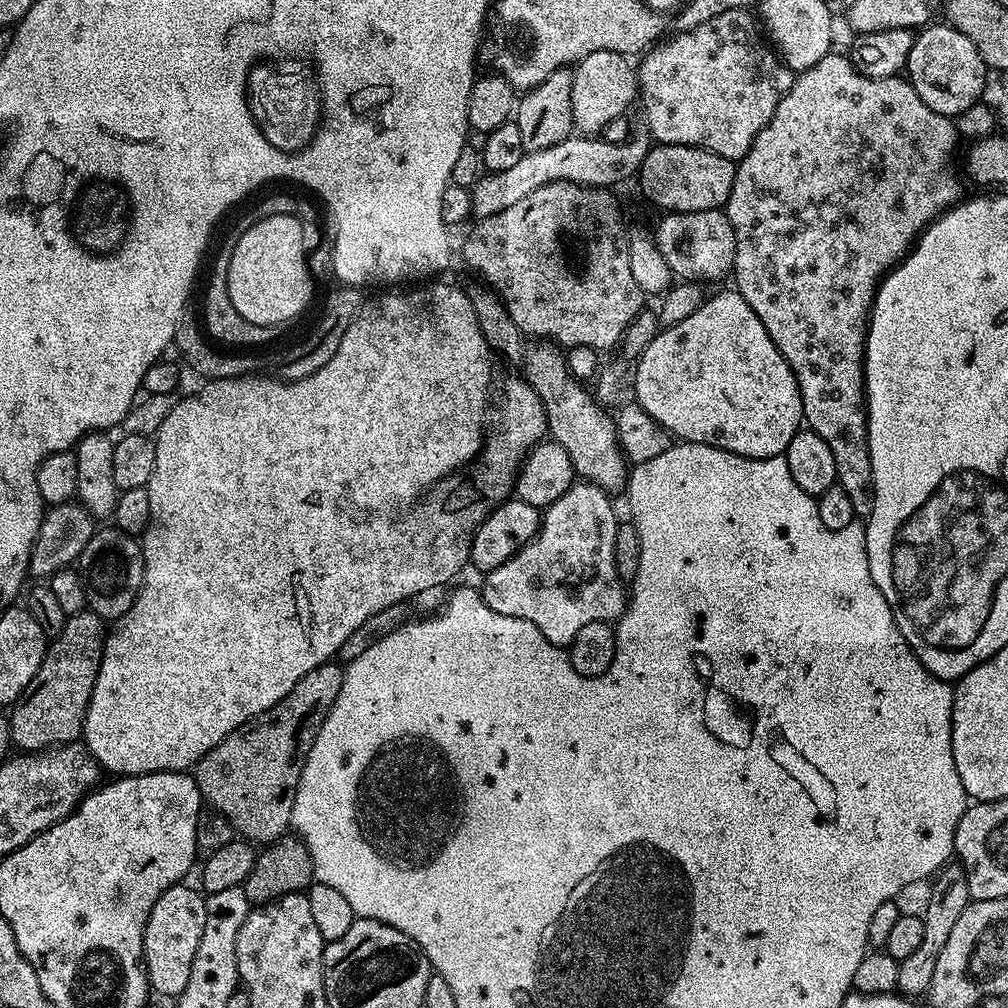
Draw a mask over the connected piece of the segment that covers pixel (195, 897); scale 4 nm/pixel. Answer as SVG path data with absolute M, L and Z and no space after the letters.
M181 882L170 886L154 902L144 931L144 969L148 975L148 987L160 996L178 998L190 982L190 966L194 966L194 954L198 954L198 942L202 942L202 930L206 927L206 899L195 887L187 888Z

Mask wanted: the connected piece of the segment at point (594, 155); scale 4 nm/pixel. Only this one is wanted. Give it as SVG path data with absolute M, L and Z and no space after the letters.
M633 131L631 135L618 142L603 138L589 138L584 134L573 134L558 142L558 146L546 146L546 150L525 152L518 162L501 172L488 172L481 175L470 188L472 194L472 216L483 218L514 206L521 198L526 198L550 182L574 182L591 188L611 189L612 184L620 184L639 173L642 162L650 147L647 131Z

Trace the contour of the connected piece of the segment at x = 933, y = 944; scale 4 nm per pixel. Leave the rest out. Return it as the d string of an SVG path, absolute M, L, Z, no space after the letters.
M959 862L945 864L936 873L931 884L932 893L928 896L928 905L925 906L924 912L922 911L924 921L922 942L919 944L918 950L914 950L914 954L910 954L910 958L899 961L900 969L896 986L904 994L912 994L908 992L927 993L929 985L932 984L938 954L942 950L942 946L946 946L946 938L950 938L950 930L954 930L954 922L958 922L958 918L962 918L962 910L966 910L966 906L970 902L966 874Z

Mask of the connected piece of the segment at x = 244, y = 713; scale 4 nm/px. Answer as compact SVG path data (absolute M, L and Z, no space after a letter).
M432 284L427 286L416 286L413 292L408 290L388 290L385 296L376 296L364 302L356 317L349 324L349 329L342 336L342 340L335 350L334 356L317 372L311 373L301 380L283 380L272 378L267 380L263 374L253 374L247 376L234 377L231 380L213 380L205 383L205 388L197 390L193 396L188 396L185 400L177 399L172 405L170 414L162 422L162 426L154 434L156 441L156 465L154 474L150 478L147 489L150 494L150 522L147 532L142 536L142 547L144 549L144 587L141 588L138 598L130 606L127 614L120 617L111 625L110 631L104 638L104 653L102 662L98 670L98 678L94 682L94 694L88 703L86 718L84 719L84 731L82 733L82 743L87 748L89 754L96 759L96 763L101 769L108 768L112 774L120 776L144 776L147 772L184 772L191 769L201 760L206 753L218 742L222 742L231 732L236 732L248 720L253 720L258 714L270 710L310 670L314 670L320 664L329 663L339 653L342 642L370 618L370 614L378 614L378 610L386 610L386 606L404 604L411 596L416 596L419 592L424 592L427 588L440 588L443 584L451 585L456 575L463 570L464 564L469 563L472 555L472 535L476 533L476 527L483 522L488 515L496 508L497 504L504 503L509 499L513 491L517 471L524 459L528 455L528 449L534 442L545 439L546 421L544 419L544 409L540 407L540 402L536 398L536 392L528 381L519 375L511 376L508 372L503 372L501 361L495 352L488 347L486 338L482 334L476 317L472 315L470 307L470 296L466 291L455 288L452 284Z

